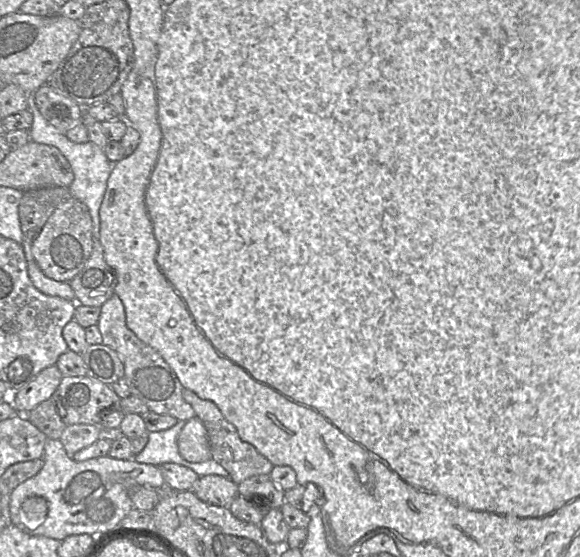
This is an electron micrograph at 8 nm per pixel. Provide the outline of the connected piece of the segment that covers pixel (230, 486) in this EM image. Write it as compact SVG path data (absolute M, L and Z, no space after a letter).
M210 474L198 478L194 494L208 504L229 508L238 496L238 486L229 477Z

